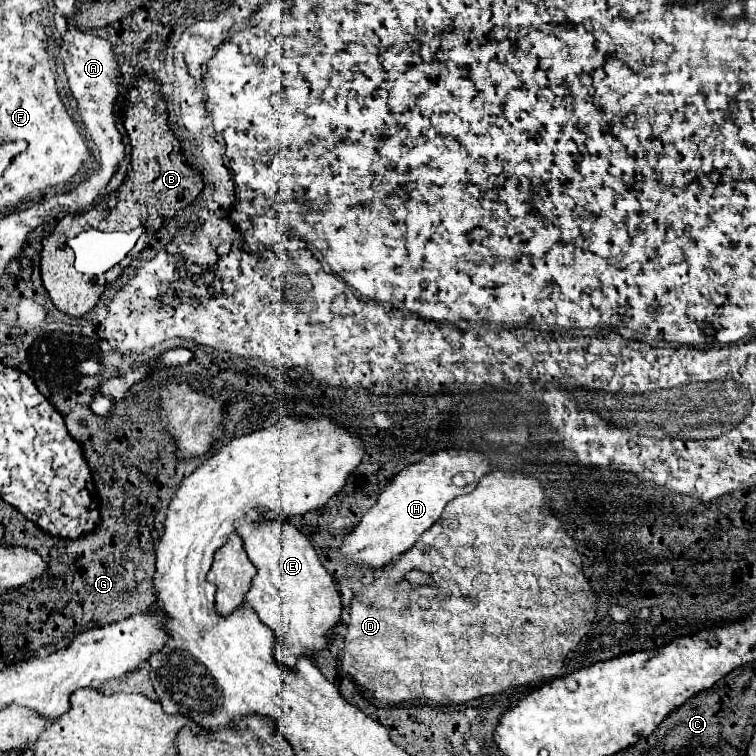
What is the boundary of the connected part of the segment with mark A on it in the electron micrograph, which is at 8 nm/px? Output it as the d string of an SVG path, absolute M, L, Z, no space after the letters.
M56 6L56 28L62 36L62 58L66 64L66 74L68 74L68 82L70 82L70 92L78 102L78 110L82 116L82 122L86 126L86 130L90 132L92 142L98 146L100 152L100 170L96 174L92 174L84 184L76 186L78 188L78 212L86 210L88 206L94 204L96 196L100 194L100 190L112 180L114 172L118 170L120 162L124 160L124 142L122 142L122 134L116 128L116 102L118 98L126 92L122 80L122 70L120 70L120 62L118 56L114 54L114 42L102 38L102 36L94 36L88 32L82 32L74 26L70 26L68 22L62 22L62 6Z

